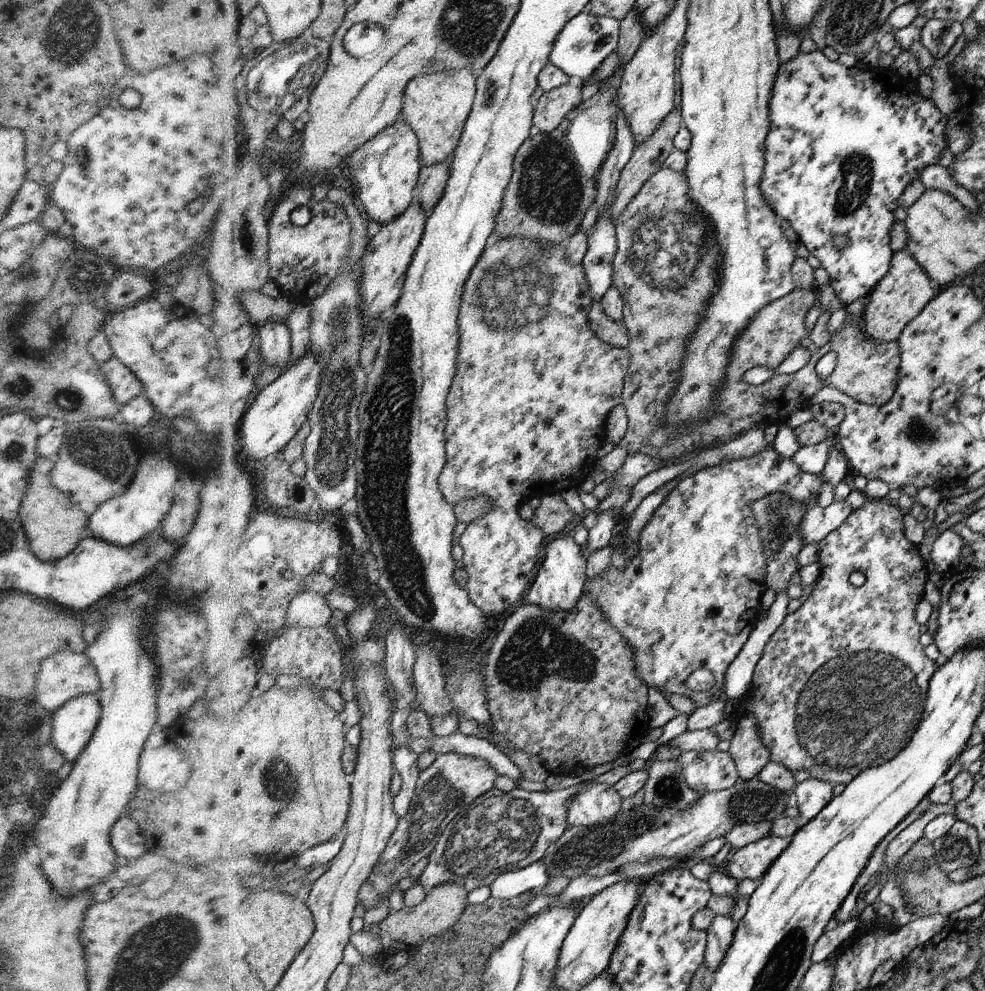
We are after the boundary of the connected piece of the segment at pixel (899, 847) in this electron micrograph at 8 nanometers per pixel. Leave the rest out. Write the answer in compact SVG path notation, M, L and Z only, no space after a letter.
M949 799L946 804L934 804L930 802L929 809L923 812L914 822L910 823L908 827L902 830L886 848L884 852L884 862L888 866L888 870L892 872L892 868L896 866L896 862L909 852L910 848L914 846L923 837L924 827L937 816L941 814L956 814L954 810L955 802Z

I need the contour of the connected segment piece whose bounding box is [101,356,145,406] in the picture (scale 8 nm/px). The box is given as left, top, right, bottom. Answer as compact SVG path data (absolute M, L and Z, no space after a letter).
M112 356L103 365L102 372L112 389L115 404L126 406L144 391L144 386L137 376L121 360Z

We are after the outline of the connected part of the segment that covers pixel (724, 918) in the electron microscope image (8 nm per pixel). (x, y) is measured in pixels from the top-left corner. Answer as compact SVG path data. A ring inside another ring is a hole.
M716 915L707 932L705 964L710 974L718 969L733 942L737 924L729 915Z

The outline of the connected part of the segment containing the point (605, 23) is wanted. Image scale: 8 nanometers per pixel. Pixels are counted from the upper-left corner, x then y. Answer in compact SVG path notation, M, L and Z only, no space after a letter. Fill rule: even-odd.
M582 12L575 16L560 32L555 46L552 47L549 62L563 69L569 77L578 76L584 84L592 84L594 82L594 74L600 68L600 64L603 64L604 60L611 56L619 46L619 28L619 20Z

